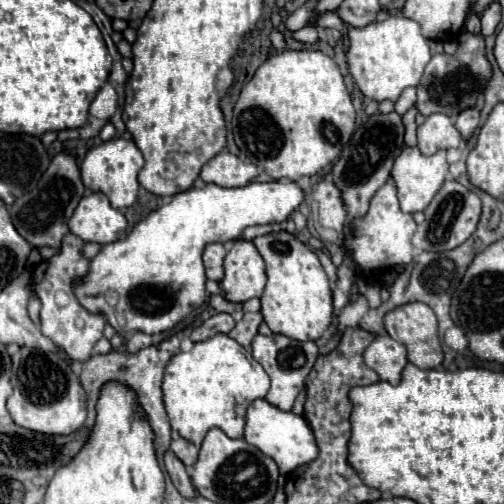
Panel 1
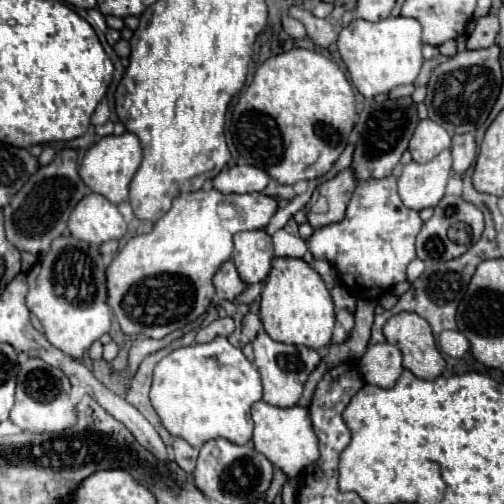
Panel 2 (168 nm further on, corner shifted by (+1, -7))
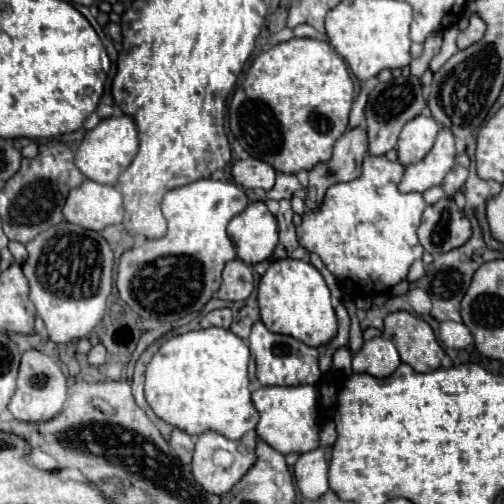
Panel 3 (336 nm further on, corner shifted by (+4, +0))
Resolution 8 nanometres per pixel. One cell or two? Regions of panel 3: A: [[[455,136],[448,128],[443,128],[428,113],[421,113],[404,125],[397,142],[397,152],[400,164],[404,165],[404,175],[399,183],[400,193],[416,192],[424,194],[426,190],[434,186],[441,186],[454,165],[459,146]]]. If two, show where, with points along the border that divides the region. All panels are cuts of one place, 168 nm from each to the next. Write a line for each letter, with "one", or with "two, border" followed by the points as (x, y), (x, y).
A: two, border (441, 127), (432, 147), (418, 161), (410, 163), (405, 167)

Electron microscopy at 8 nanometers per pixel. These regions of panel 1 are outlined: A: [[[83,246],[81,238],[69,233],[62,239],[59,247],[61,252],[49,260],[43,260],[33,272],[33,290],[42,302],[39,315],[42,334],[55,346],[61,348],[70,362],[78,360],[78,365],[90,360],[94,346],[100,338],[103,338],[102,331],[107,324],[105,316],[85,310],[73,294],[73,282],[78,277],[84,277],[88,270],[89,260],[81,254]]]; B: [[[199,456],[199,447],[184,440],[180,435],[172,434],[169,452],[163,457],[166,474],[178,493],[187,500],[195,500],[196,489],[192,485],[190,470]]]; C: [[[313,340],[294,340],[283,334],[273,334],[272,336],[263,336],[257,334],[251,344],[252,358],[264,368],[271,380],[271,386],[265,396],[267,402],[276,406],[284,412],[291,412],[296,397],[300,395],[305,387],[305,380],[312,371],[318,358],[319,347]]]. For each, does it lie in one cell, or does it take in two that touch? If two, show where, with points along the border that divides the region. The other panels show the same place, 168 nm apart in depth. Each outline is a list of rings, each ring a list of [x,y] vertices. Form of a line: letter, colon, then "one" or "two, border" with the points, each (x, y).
A: one
B: two, border (169, 451), (179, 460), (189, 470)
C: one

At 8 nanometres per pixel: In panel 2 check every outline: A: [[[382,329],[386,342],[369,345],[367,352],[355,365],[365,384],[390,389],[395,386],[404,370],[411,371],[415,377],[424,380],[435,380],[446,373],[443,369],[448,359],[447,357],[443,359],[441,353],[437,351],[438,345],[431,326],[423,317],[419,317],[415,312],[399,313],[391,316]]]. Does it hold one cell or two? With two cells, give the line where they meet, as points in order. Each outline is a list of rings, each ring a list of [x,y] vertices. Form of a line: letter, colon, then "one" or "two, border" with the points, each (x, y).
A: two, border (386, 342), (393, 343), (398, 348), (401, 353), (401, 366), (404, 369)

